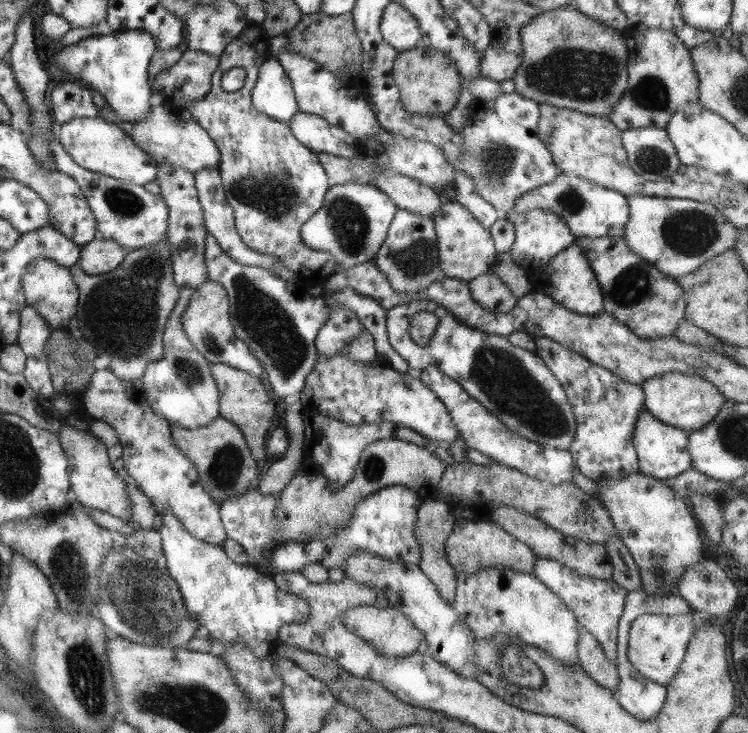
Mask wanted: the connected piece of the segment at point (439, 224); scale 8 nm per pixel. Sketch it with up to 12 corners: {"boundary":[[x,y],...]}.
{"boundary":[[444,200],[432,219],[444,276],[491,271],[494,240],[467,208]]}

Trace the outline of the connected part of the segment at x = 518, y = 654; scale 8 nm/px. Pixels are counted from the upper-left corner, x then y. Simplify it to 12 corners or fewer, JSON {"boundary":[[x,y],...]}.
{"boundary":[[521,650],[502,653],[505,679],[527,689],[543,686],[544,675]]}

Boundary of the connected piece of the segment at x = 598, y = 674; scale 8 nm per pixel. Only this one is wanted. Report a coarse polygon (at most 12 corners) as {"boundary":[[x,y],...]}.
{"boundary":[[580,627],[579,665],[602,688],[614,693],[617,666],[600,643]]}

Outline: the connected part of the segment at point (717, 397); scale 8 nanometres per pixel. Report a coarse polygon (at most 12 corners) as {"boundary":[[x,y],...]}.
{"boundary":[[667,373],[641,385],[645,410],[687,433],[725,398],[705,378]]}

